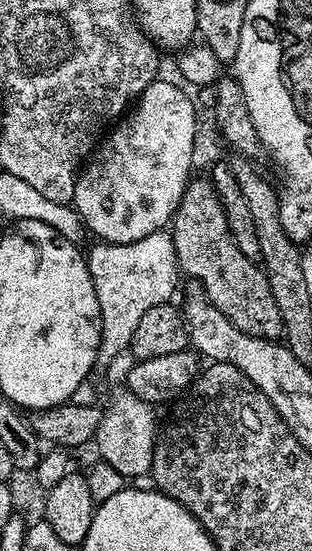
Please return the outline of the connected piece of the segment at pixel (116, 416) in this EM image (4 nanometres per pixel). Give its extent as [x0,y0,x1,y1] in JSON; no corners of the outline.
[93,390,157,480]

